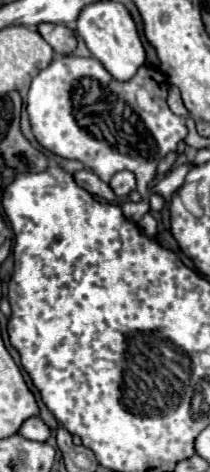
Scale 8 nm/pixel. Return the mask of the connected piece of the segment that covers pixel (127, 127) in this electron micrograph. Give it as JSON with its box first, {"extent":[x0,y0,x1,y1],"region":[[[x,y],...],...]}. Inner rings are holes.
{"extent":[27,56,187,223],"region":[[[57,56],[47,68],[43,68],[31,82],[27,94],[27,112],[31,122],[31,132],[37,142],[61,156],[83,162],[93,170],[103,182],[111,180],[119,170],[131,170],[137,176],[137,191],[141,201],[125,202],[122,206],[126,218],[138,223],[149,212],[149,182],[155,176],[157,162],[167,154],[177,150],[177,144],[187,136],[187,126],[173,114],[167,106],[167,80],[161,72],[141,66],[139,72],[127,80],[115,80],[97,58],[81,56]],[[145,88],[153,102],[159,106],[157,114],[141,110],[135,102],[135,92]]]}

